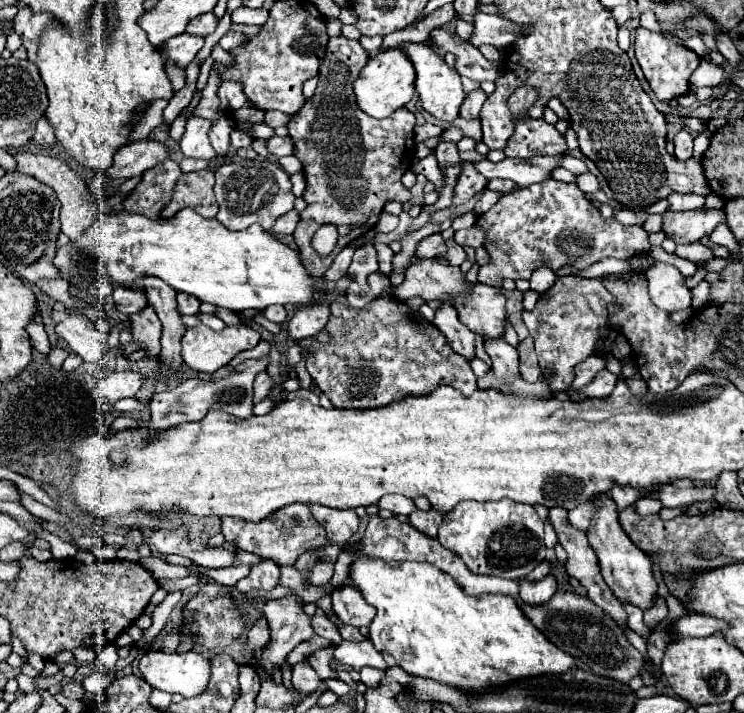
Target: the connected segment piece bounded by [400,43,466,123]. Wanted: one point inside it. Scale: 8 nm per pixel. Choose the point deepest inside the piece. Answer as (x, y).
(439, 87)

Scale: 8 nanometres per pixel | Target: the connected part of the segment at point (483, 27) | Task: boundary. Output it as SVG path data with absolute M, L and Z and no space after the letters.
M476 13L474 21L474 33L468 39L472 45L492 45L496 49L504 49L516 41L520 35L520 27L516 27L512 21L496 17L496 15L486 15L486 13Z

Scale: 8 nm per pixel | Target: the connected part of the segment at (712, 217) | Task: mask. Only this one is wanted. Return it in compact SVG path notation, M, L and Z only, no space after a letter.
M694 209L694 211L668 211L664 213L662 219L662 231L666 237L674 239L676 243L698 243L704 237L710 237L712 231L720 225L726 223L726 213L724 209Z

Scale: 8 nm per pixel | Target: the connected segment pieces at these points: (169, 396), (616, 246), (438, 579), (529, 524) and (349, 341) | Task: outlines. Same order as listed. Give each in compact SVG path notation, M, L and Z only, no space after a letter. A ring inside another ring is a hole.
M270 357L260 359L260 361L244 361L236 367L222 367L218 369L210 381L202 381L198 377L188 379L184 383L180 383L176 389L166 391L166 393L156 393L150 401L150 411L152 411L152 421L146 429L152 429L152 433L164 431L170 425L180 425L186 421L200 421L202 417L206 417L206 413L210 409L220 409L226 411L234 417L250 417L252 415L252 383L254 377L264 371L270 363Z
M552 179L544 181L544 185L530 185L528 189L518 189L500 197L500 201L490 211L478 217L476 225L486 233L482 247L490 255L490 261L478 271L478 279L492 287L502 287L504 279L530 279L532 271L538 267L548 267L552 271L560 271L564 265L572 265L574 269L588 269L604 257L628 259L650 251L650 241L642 227L626 227L614 217L604 219L576 183L560 183Z
M360 557L350 569L350 581L362 591L364 599L378 609L368 639L380 653L390 653L398 665L414 677L426 677L456 687L462 693L486 693L518 679L560 675L576 667L572 655L554 647L532 623L528 623L512 597L484 595L484 601L480 601L480 597L464 593L450 575L430 563L386 563L382 559Z
M510 499L486 503L464 501L452 513L446 513L436 539L442 547L454 551L472 573L518 581L534 569L534 535L540 533L538 523L538 513L526 503Z
M340 293L332 303L332 315L326 323L330 341L320 343L314 337L304 337L296 343L302 351L308 351L306 371L312 381L338 409L382 407L408 395L428 395L438 385L452 385L462 395L474 393L476 375L470 363L446 345L438 329L432 329L432 325L426 329L426 325L430 323L392 295L380 295L356 309L348 305L346 293ZM354 381L364 381L366 387L358 395L352 393Z

